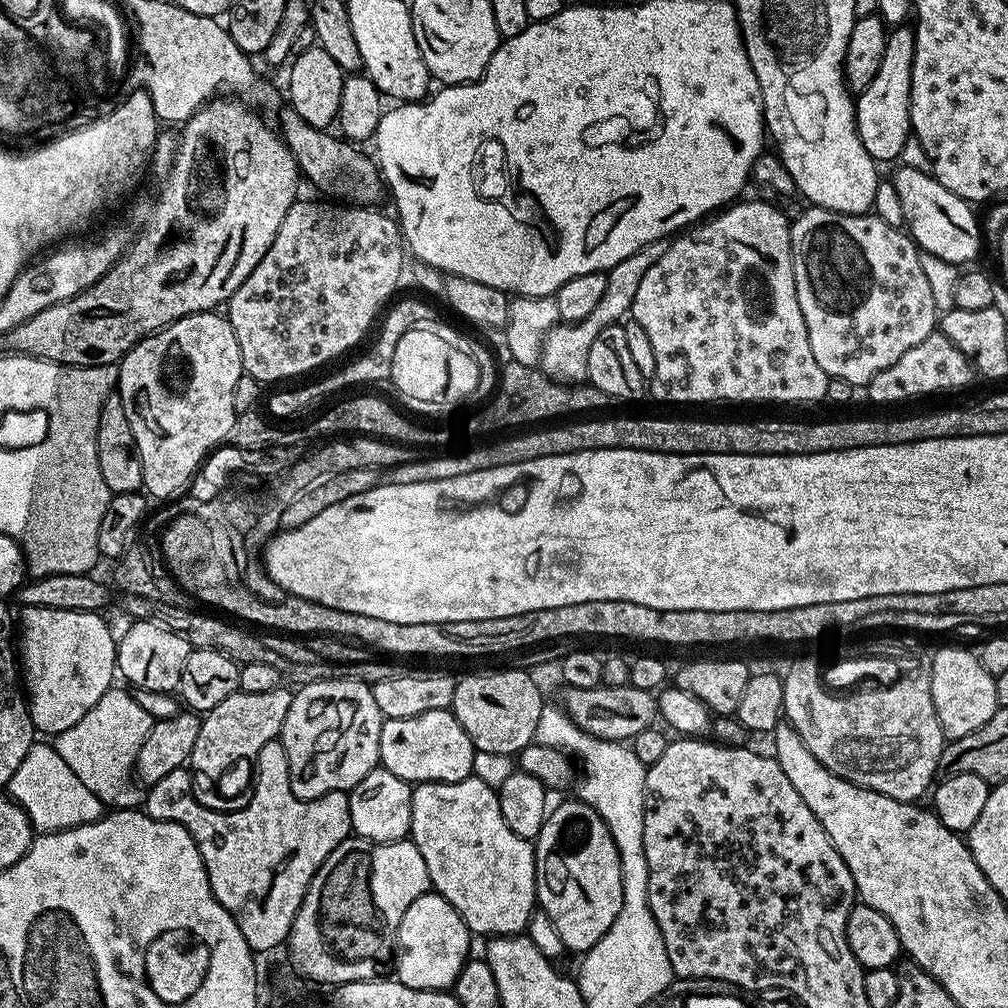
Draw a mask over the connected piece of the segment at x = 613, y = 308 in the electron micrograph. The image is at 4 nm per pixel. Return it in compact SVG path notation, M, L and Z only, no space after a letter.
M655 240L652 244L642 246L642 250L630 254L630 258L618 262L618 266L609 268L606 294L602 294L601 301L594 308L594 314L582 318L579 324L558 324L546 333L542 341L538 363L544 376L551 378L557 384L569 386L583 384L587 381L586 362L590 359L590 346L593 344L594 338L598 338L598 334L602 334L602 330L606 330L606 326L621 323L631 313L634 294L638 294L638 286L642 282L642 277L645 276L646 270L650 270L650 266L654 266L654 262L658 262L658 258L662 258L665 247L664 240Z

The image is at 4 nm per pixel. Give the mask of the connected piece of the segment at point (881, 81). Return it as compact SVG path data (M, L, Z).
M896 26L887 33L888 41L882 54L882 62L878 66L878 74L866 86L866 90L855 97L856 129L862 138L862 146L877 162L895 161L899 157L902 146L910 139L912 119L912 63L916 53L916 34L911 27Z

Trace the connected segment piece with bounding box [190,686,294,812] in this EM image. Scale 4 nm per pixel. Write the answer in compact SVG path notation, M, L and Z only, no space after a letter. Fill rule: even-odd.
M287 687L266 690L266 694L238 691L230 694L230 698L222 698L218 706L207 709L200 722L190 761L192 793L199 804L215 812L237 812L248 805L247 795L236 796L250 784L250 776L248 780L240 767L247 760L255 761L262 746L279 737L286 714L290 714L290 702L294 695L293 689Z

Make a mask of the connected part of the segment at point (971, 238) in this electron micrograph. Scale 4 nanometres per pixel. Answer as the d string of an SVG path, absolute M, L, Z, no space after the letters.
M903 166L897 169L890 176L890 183L894 190L898 190L906 231L916 241L916 247L921 252L929 252L934 254L934 258L942 258L957 266L971 265L968 263L979 254L982 241L982 224L978 216L972 213L973 205L946 190L946 186L935 180L931 172Z

